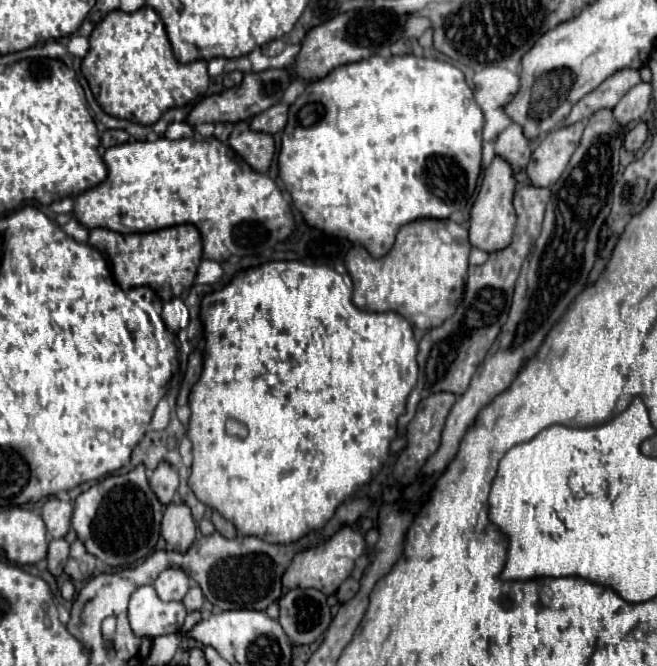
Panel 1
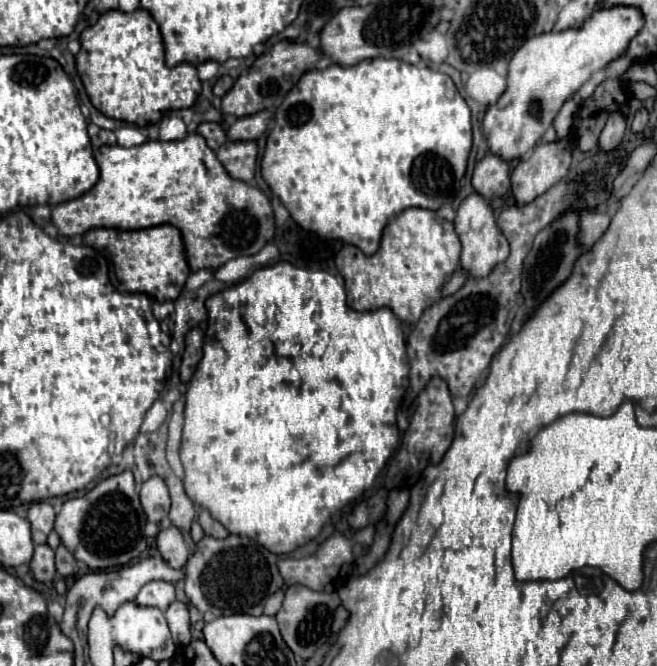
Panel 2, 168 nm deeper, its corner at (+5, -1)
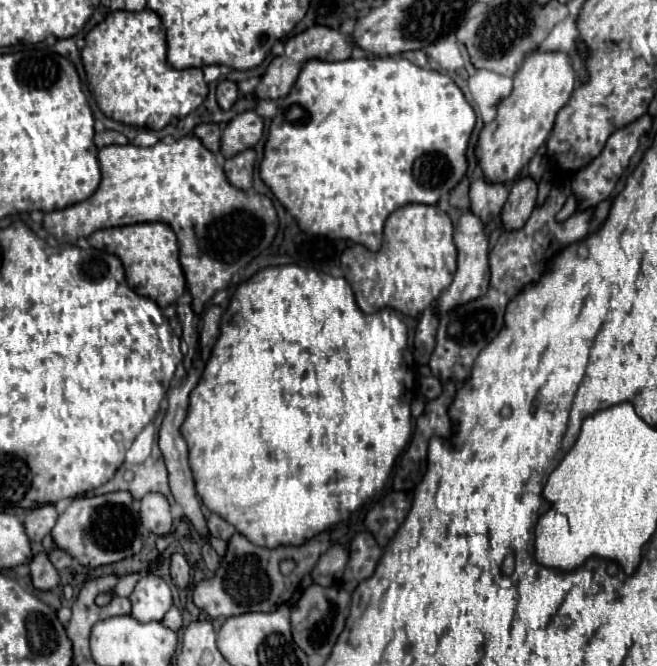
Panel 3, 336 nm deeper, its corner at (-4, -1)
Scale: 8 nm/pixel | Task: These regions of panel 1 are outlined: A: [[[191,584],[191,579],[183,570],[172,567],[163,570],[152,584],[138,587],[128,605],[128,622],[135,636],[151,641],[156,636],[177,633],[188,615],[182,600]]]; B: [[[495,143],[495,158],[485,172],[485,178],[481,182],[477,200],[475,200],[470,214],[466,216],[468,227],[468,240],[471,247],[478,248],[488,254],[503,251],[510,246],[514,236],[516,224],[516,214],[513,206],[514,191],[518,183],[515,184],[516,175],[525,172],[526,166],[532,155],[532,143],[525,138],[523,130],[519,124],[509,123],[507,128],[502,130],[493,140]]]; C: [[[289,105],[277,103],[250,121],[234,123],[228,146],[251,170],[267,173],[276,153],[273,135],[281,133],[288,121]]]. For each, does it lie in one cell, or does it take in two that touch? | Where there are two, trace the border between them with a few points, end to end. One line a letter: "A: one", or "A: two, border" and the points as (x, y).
A: two, border (151, 584), (155, 594), (160, 599), (164, 601), (181, 601)
B: two, border (495, 156), (502, 157), (516, 174)
C: two, border (248, 121), (248, 126), (254, 131), (262, 131), (272, 135)

